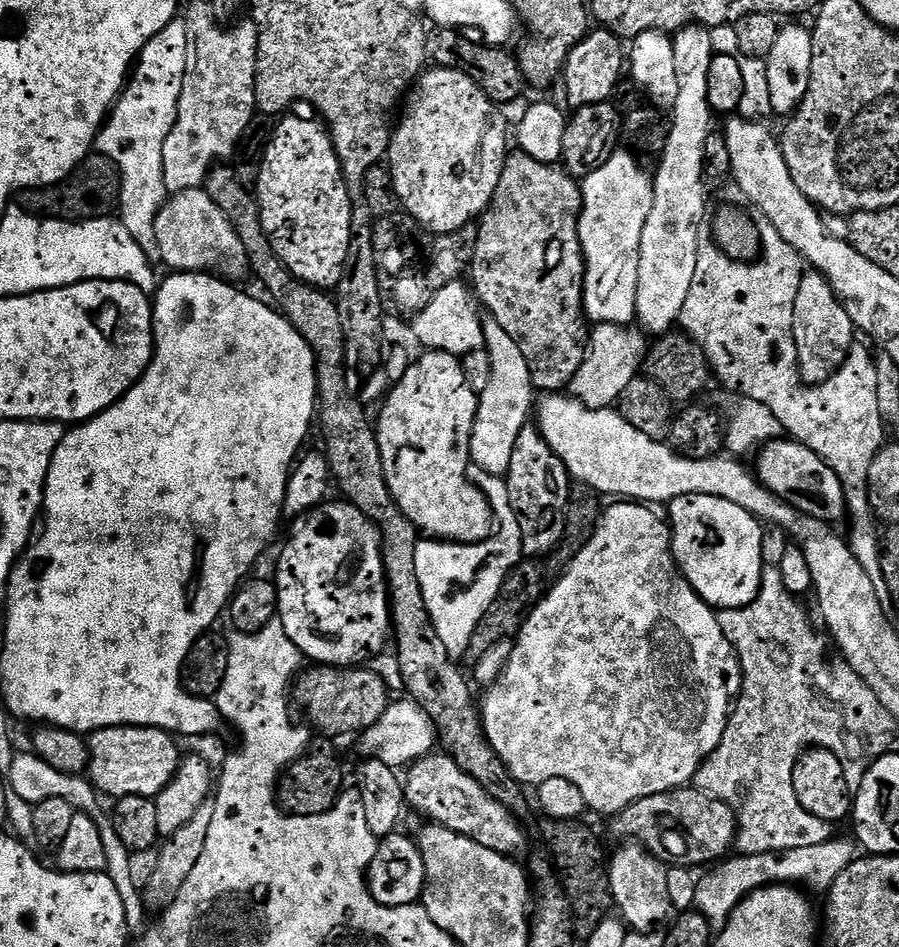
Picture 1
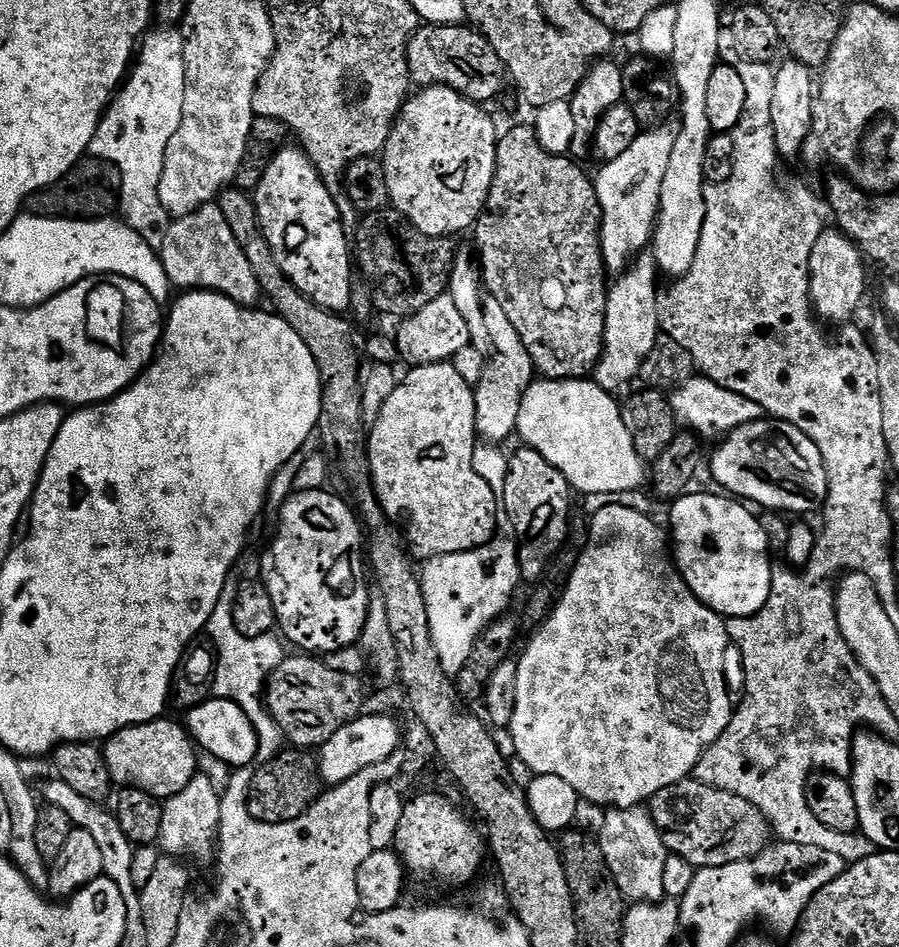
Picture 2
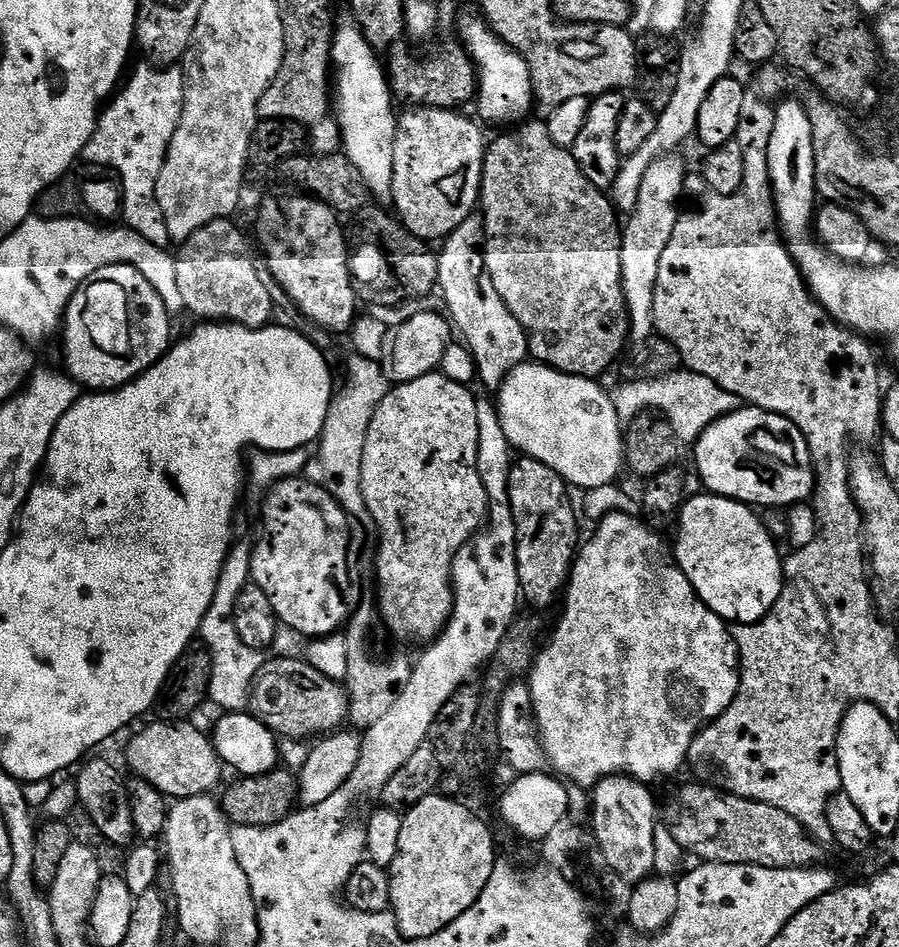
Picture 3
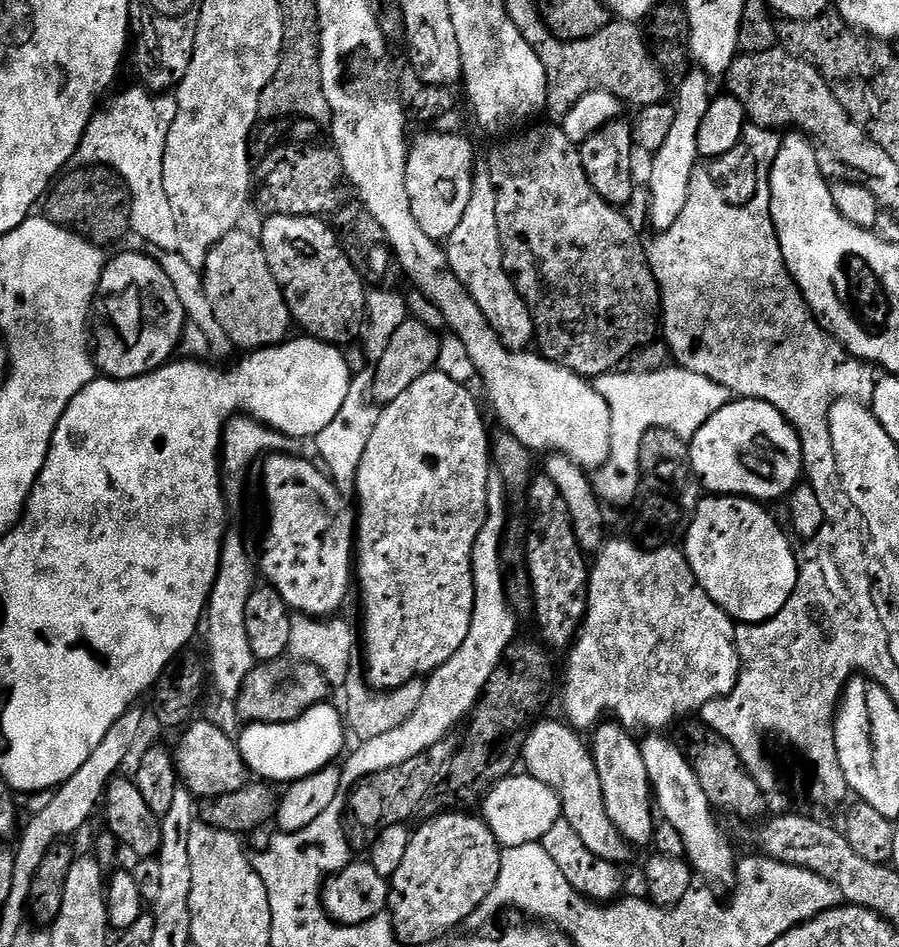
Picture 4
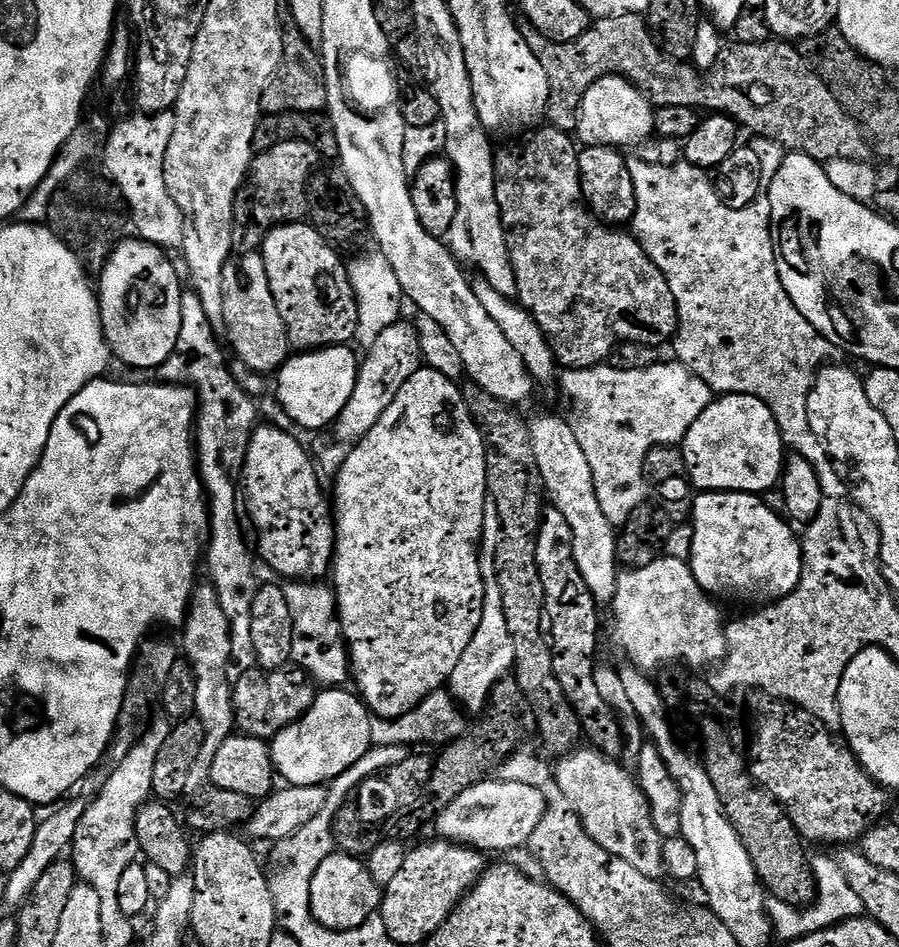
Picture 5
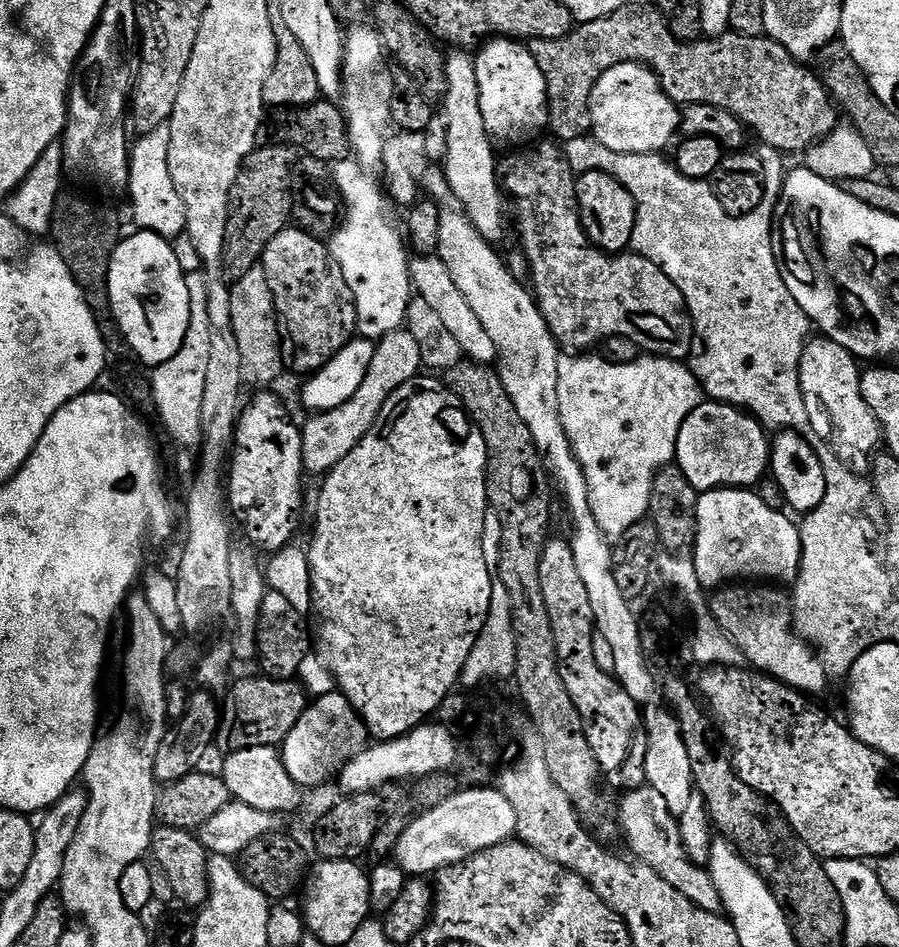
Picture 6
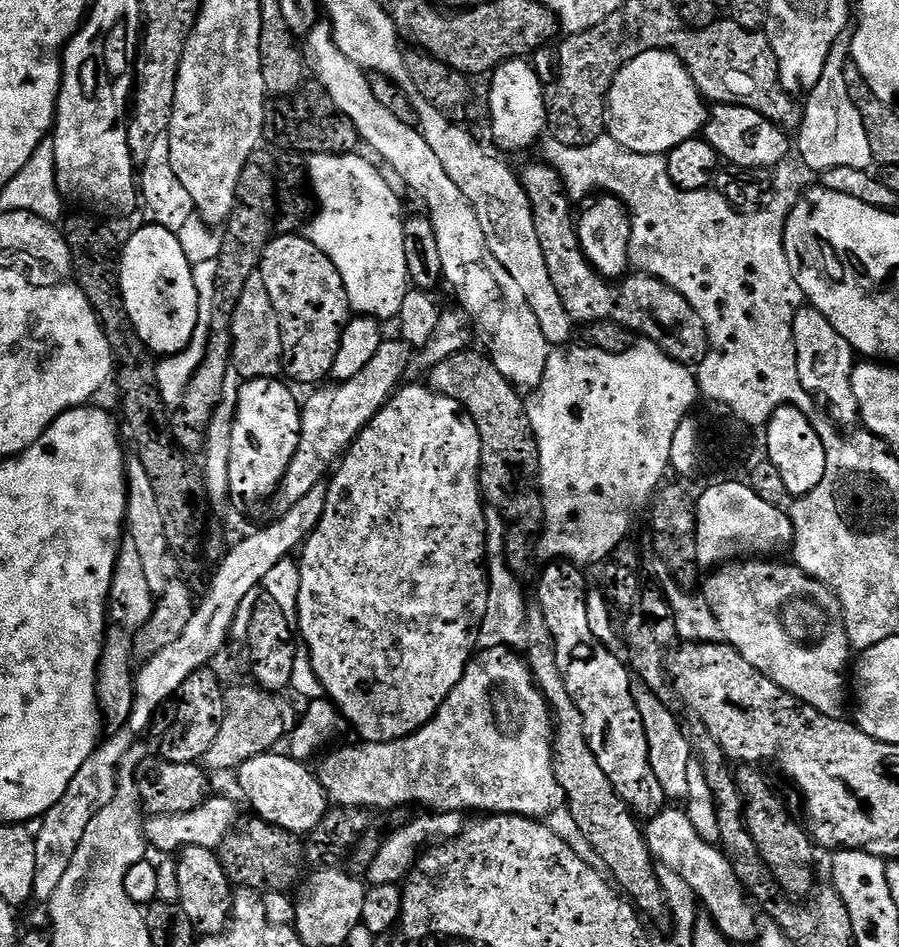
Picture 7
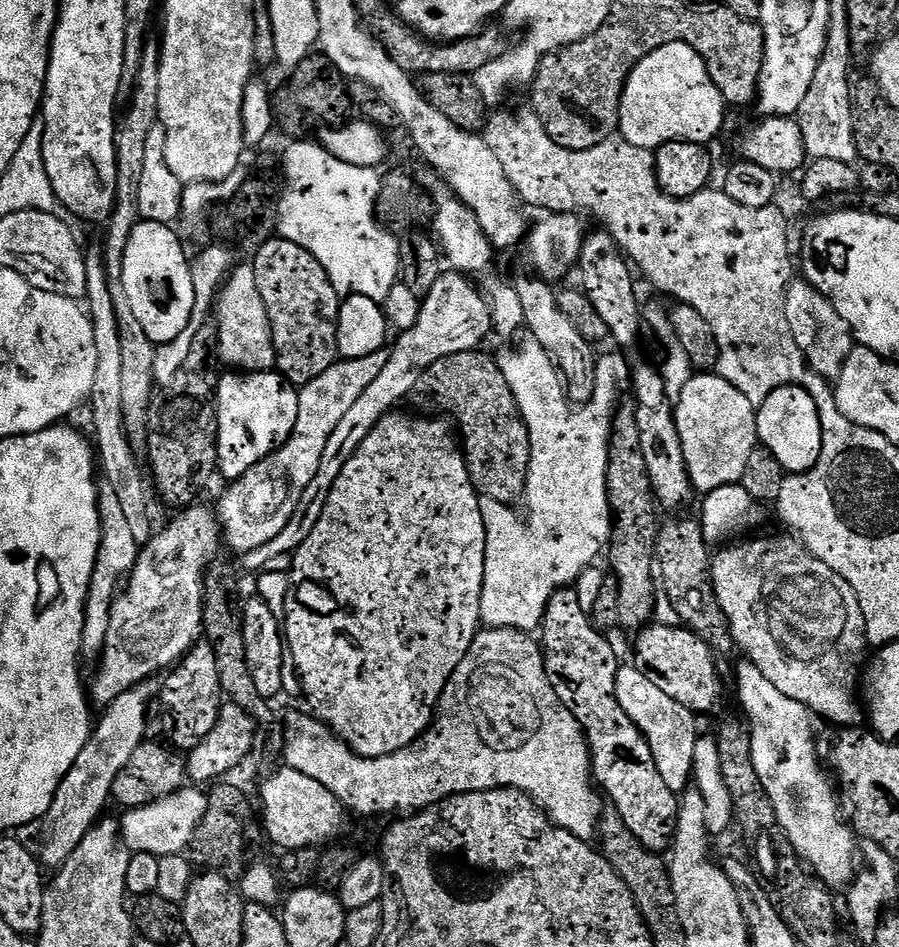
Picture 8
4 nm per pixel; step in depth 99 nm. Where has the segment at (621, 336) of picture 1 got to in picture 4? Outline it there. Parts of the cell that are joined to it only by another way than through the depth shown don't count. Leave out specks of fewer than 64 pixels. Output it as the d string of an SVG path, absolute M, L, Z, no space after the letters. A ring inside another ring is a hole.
M703 70L689 71L688 75L679 81L680 93L677 94L676 100L674 99L674 126L670 126L670 134L666 134L662 150L658 150L651 157L652 169L648 172L648 216L652 219L657 233L669 229L686 204L691 172L698 167L698 161L701 159L698 150L698 126L713 102L711 83L713 84L713 81Z

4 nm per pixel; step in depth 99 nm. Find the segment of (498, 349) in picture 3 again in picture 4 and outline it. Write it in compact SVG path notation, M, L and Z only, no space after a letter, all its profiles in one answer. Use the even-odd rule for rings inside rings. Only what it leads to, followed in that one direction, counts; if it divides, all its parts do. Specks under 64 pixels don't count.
M477 167L472 177L470 200L466 202L466 214L446 241L448 266L462 282L462 286L486 318L488 325L500 336L509 350L524 350L533 343L536 331L532 316L523 298L518 294L514 282L504 268L502 242L498 234L498 202L494 182L487 167Z

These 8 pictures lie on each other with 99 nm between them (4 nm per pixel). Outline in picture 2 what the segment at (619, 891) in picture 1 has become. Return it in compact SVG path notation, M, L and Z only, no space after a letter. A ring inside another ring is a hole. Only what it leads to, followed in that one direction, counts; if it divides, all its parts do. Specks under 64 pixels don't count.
M641 806L609 809L606 814L596 837L620 892L631 903L656 903L665 899L663 871L670 853L654 826L651 813Z

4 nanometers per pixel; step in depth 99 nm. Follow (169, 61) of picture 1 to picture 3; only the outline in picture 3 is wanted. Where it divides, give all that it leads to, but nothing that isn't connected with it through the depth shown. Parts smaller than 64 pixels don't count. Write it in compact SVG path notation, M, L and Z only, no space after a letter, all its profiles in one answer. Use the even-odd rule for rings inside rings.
M148 62L130 76L127 77L128 85L126 80L111 103L101 111L94 134L84 147L83 159L89 164L111 168L120 177L126 189L127 227L146 238L146 242L167 249L170 241L166 218L158 206L156 183L168 156L174 130L178 130L178 122L182 118L186 77L179 67L153 66Z

